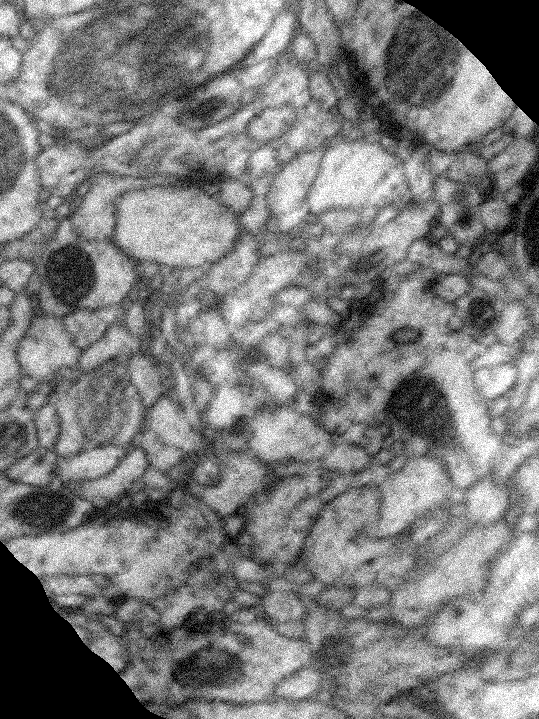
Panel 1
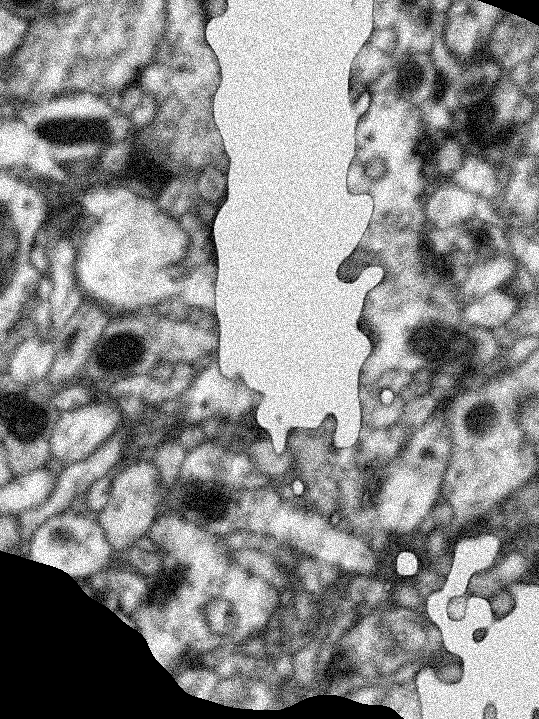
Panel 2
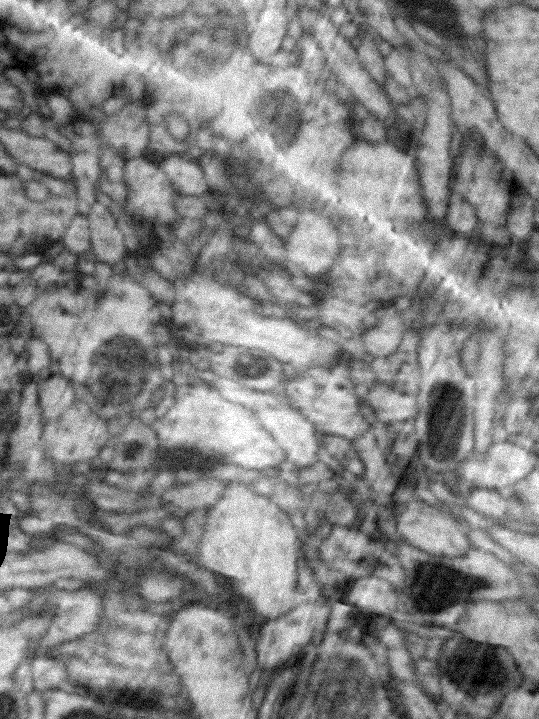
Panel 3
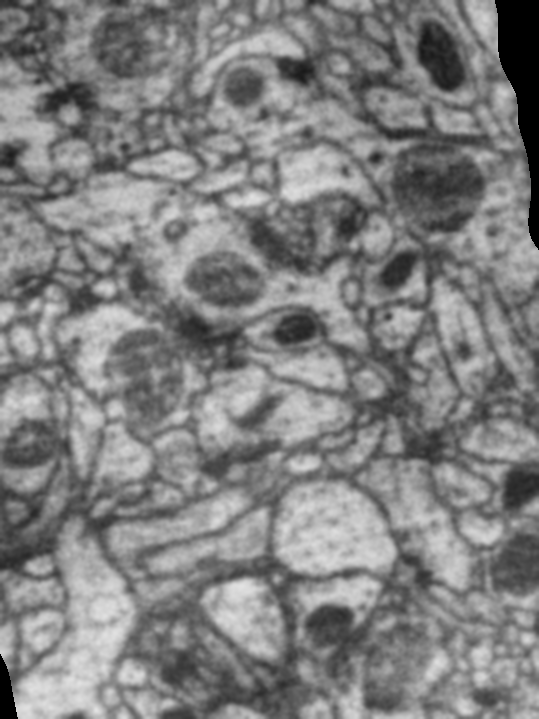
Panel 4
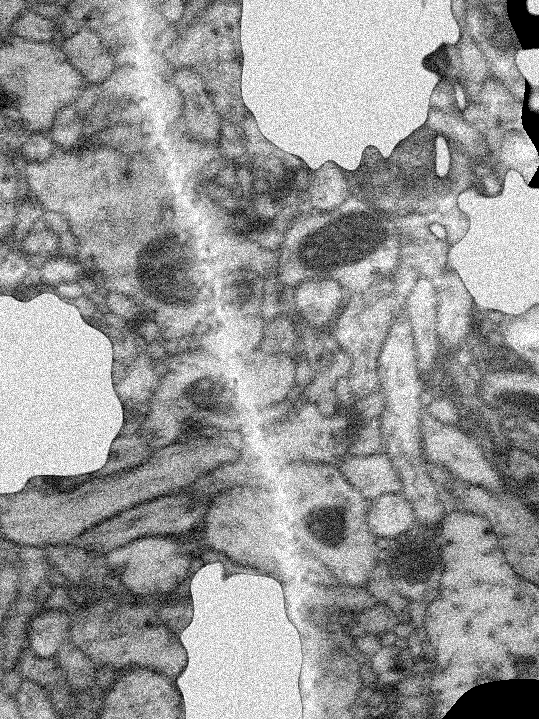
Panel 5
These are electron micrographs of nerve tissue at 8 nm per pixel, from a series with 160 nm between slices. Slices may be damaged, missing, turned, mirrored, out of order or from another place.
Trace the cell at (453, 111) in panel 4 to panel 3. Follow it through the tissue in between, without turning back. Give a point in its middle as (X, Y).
(462, 219)

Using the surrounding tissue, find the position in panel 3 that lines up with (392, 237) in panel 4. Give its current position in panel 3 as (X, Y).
(403, 323)

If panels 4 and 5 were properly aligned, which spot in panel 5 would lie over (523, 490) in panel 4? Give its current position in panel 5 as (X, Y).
(422, 482)

